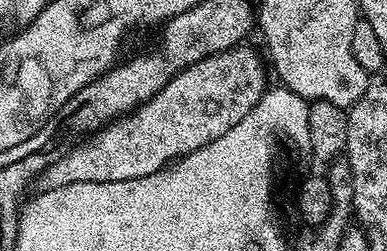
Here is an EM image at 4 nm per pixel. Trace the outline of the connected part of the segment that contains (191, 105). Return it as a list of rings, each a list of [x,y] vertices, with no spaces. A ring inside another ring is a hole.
[[[246,45],[221,51],[219,55],[209,55],[206,59],[193,63],[185,71],[172,76],[168,85],[164,85],[164,89],[156,93],[156,97],[152,97],[146,103],[141,103],[128,114],[112,120],[100,130],[87,134],[81,141],[75,142],[78,144],[74,148],[71,146],[63,150],[58,160],[50,163],[38,175],[37,190],[43,192],[77,183],[132,181],[140,177],[148,177],[155,175],[163,167],[173,163],[175,159],[181,159],[183,155],[192,153],[196,149],[207,147],[212,141],[216,141],[216,137],[228,133],[228,129],[240,125],[240,121],[244,121],[244,117],[252,113],[252,109],[268,89],[267,68],[264,63],[263,67],[261,61],[258,60],[257,53],[249,51]]]

